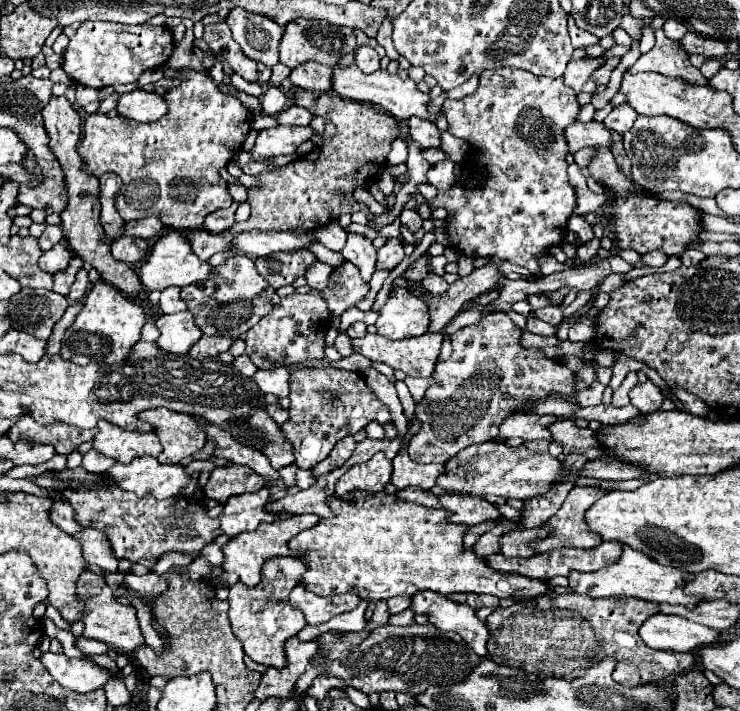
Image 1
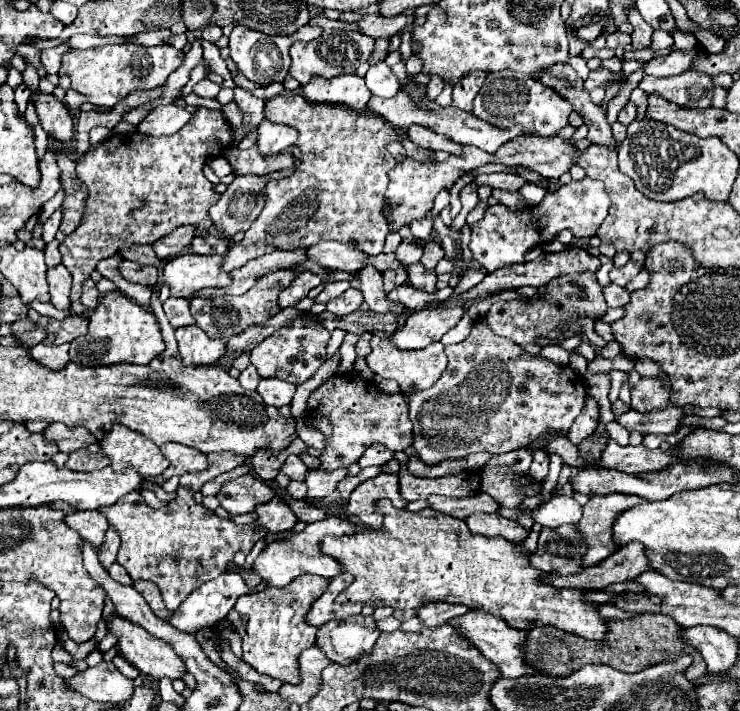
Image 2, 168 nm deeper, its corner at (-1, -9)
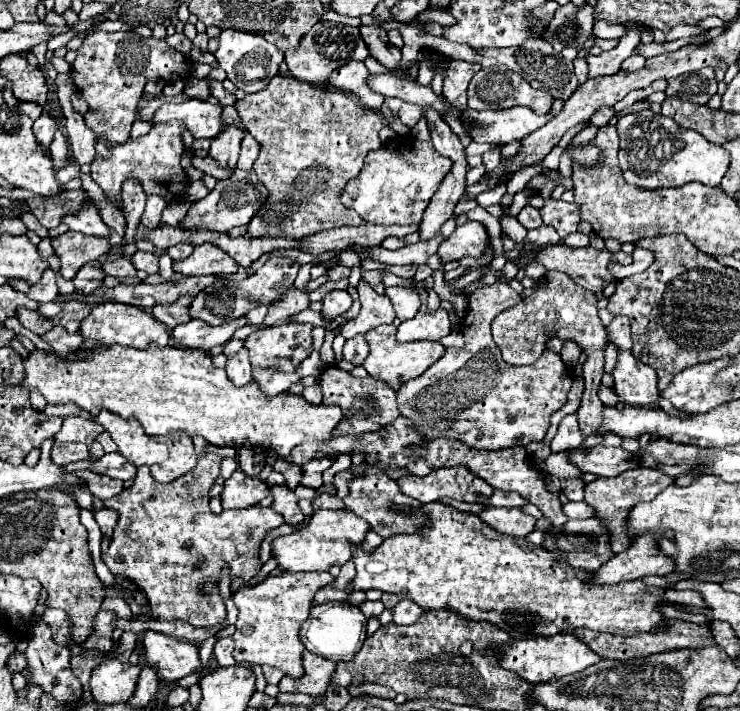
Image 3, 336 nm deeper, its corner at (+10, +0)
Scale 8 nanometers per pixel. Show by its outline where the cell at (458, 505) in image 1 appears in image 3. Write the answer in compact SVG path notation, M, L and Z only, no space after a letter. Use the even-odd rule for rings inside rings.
M490 507L478 513L484 523L488 523L492 529L512 535L512 537L526 537L536 527L536 517L526 515L522 509L510 509L510 507Z

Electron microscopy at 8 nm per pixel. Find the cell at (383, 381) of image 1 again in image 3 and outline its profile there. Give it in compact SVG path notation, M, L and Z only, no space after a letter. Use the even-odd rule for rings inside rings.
M446 467L432 471L428 477L408 475L398 481L400 491L412 499L418 499L422 505L442 499L456 499L464 503L480 503L488 507L480 497L492 497L494 489L484 483L480 477L472 475L466 467Z

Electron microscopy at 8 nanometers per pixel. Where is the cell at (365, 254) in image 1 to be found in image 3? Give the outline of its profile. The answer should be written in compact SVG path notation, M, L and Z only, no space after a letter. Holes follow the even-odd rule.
M368 283L358 285L358 295L361 305L358 317L348 321L340 331L346 339L358 333L366 333L382 323L392 323L396 319L390 299L386 295L376 295L376 291Z

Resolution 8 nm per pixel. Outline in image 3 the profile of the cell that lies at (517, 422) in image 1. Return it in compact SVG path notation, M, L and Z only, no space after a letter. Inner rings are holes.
M596 447L590 453L572 451L570 463L582 469L584 473L594 473L598 477L616 477L628 469L640 467L640 457L628 453L622 447Z

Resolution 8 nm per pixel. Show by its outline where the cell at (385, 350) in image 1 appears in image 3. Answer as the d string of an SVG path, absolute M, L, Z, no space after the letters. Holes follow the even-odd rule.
M380 325L366 333L366 341L370 345L370 353L362 363L370 377L376 377L388 383L392 389L398 389L402 383L420 377L430 365L434 365L444 355L444 345L436 341L412 341L412 343L398 343L396 341L396 325Z

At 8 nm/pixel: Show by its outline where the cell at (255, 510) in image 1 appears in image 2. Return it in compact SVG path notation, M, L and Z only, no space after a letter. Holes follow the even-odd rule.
M271 498L265 504L257 504L255 510L257 520L253 522L255 528L265 528L267 532L283 532L291 530L297 524L295 514L289 510L289 506L281 498Z

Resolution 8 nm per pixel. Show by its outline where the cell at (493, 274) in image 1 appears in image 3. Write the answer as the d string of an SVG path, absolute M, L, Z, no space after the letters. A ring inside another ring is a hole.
M558 243L544 247L536 255L536 261L542 263L546 269L566 273L576 285L598 293L604 291L606 285L616 281L616 277L608 271L608 267L614 263L630 265L632 255L626 255L624 251L610 253L606 249L596 251L592 247L570 249L564 243Z

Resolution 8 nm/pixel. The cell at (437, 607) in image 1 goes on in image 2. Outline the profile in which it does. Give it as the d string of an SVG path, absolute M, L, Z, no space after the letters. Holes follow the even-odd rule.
M467 612L463 616L451 618L447 622L449 626L453 626L463 638L467 638L489 662L493 662L501 676L507 678L519 678L523 674L533 674L533 668L525 664L523 660L523 642L525 642L525 632L523 630L515 630L511 628L503 618L487 614L487 612Z

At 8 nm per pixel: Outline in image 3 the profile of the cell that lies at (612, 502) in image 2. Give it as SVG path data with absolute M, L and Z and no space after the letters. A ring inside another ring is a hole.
M642 467L642 469L634 469L634 471L626 471L624 475L618 475L618 477L598 477L594 479L592 483L586 483L586 495L584 495L584 501L588 505L592 505L596 509L596 517L606 525L606 527L616 527L618 525L618 539L614 539L610 545L612 545L612 551L614 553L620 553L624 551L624 539L622 535L628 535L628 511L636 505L636 503L642 503L642 501L652 501L660 491L664 491L668 485L672 485L676 481L676 477L670 477L670 475L664 475L662 471L656 471L654 467Z

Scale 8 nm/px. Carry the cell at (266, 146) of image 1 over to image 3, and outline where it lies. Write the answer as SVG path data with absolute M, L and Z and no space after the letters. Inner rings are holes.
M192 157L192 165L196 167L196 169L200 169L204 175L212 175L214 179L226 179L226 175L228 175L228 171L224 171L218 163L214 163L214 159L212 157Z

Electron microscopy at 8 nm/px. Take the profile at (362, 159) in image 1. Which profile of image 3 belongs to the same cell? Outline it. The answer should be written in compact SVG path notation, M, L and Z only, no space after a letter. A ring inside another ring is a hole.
M276 75L266 89L246 95L244 99L236 101L234 107L250 135L260 141L260 155L254 163L254 171L258 179L270 189L268 201L248 223L248 233L252 237L270 235L302 239L326 229L362 223L356 211L346 209L340 203L340 191L350 179L360 173L368 151L382 147L382 141L378 137L382 119L378 113L374 113L374 109L364 107L356 97L334 91L332 87L318 87L284 75Z

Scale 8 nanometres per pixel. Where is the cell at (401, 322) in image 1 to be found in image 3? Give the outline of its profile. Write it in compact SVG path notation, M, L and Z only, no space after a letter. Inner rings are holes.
M438 309L434 315L418 313L414 319L400 323L398 327L398 341L440 341L442 337L450 335L450 319L444 309Z

